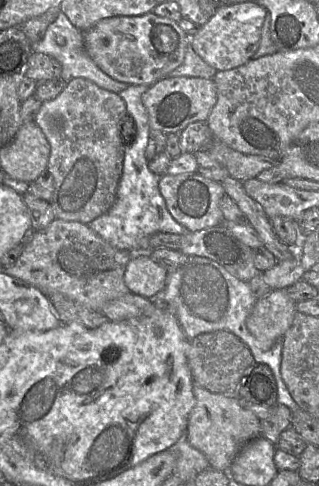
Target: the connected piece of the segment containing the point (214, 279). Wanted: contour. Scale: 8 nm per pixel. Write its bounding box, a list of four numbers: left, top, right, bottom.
[154,256,298,411]

